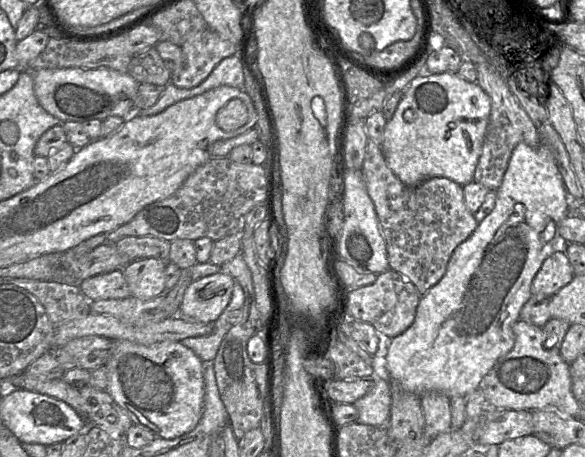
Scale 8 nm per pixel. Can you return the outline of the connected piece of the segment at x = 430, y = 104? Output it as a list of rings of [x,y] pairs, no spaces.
[[[450,72],[432,75],[419,75],[411,81],[405,91],[397,92],[403,92],[403,97],[399,102],[392,118],[386,123],[383,142],[381,144],[382,152],[385,157],[386,163],[388,167],[392,170],[392,172],[407,186],[418,186],[434,177],[448,178],[461,186],[472,182],[474,179],[474,174],[479,158],[481,156],[482,146],[484,138],[486,136],[489,116],[491,113],[491,102],[489,96],[482,90],[482,88],[476,82],[468,82],[463,78],[459,77],[456,73]]]

